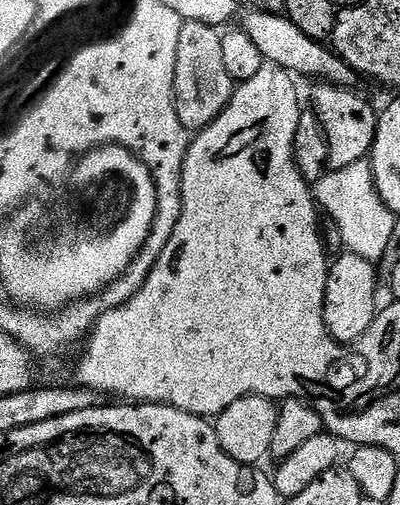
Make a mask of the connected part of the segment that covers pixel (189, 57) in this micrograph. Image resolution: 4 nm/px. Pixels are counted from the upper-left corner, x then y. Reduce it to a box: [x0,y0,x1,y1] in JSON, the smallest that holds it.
[174,23,237,122]

